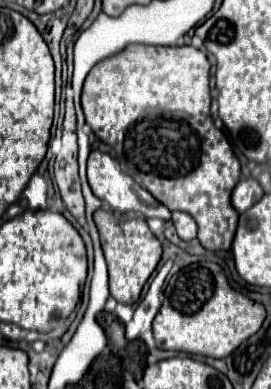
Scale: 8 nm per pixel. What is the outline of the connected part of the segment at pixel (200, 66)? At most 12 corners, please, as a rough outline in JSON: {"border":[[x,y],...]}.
{"border":[[129,45],[83,83],[133,179],[227,251],[239,161],[209,61]]}

